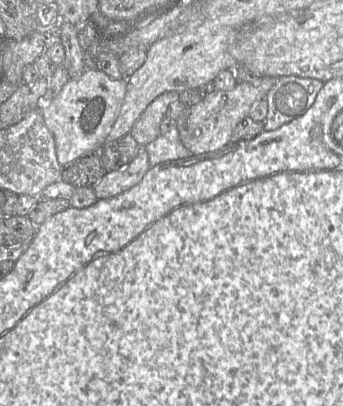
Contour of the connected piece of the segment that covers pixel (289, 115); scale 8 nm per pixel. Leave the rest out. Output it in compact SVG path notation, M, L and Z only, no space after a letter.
M294 75L275 78L274 85L266 95L268 113L264 120L264 130L275 130L303 115L313 105L323 85L324 82L315 78L303 78Z

